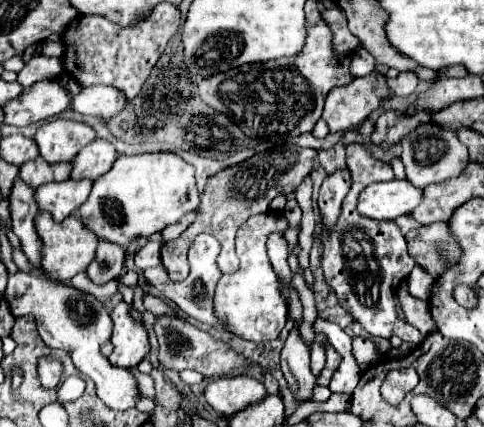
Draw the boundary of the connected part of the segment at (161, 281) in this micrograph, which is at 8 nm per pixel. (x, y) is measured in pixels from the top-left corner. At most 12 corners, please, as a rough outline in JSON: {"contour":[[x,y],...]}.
{"contour":[[203,233],[189,249],[191,273],[171,281],[163,265],[145,273],[185,315],[223,329],[213,311],[219,243]]}

